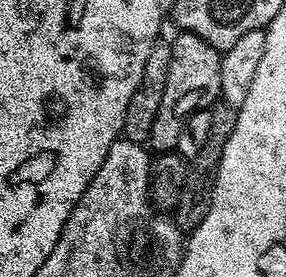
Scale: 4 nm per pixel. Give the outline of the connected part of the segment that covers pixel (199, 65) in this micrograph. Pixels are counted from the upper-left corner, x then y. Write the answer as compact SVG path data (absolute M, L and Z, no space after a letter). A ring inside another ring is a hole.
M179 32L176 35L170 39L171 59L165 76L165 96L161 96L149 139L150 149L155 152L174 151L185 120L193 112L216 105L221 98L221 52L196 34Z

